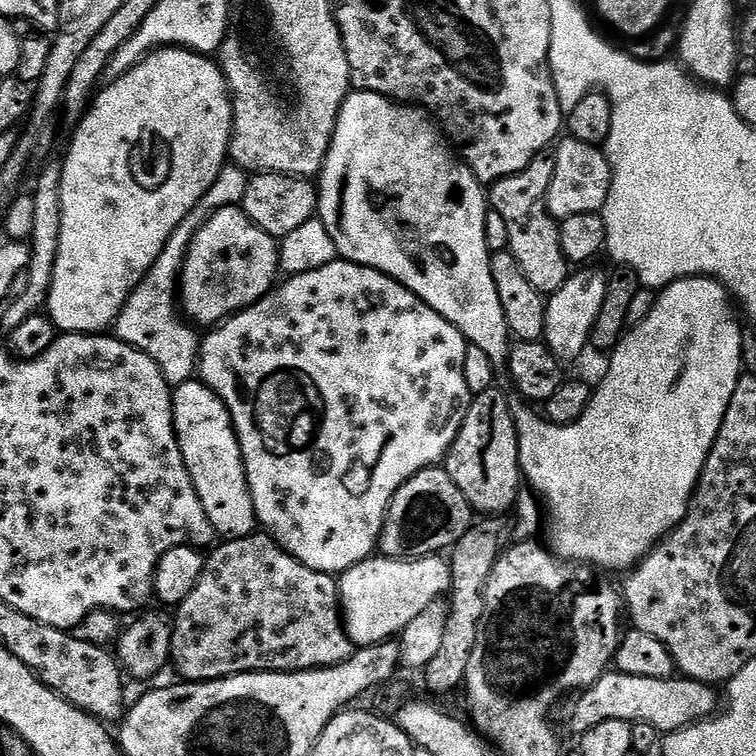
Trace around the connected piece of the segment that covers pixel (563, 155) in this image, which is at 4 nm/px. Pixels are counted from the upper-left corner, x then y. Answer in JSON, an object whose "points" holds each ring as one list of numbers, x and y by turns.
{"points":[[564,138,554,148,554,174,550,178,550,190,546,194,548,212,557,222,571,218,573,214,590,214,600,212,606,198,610,194,612,185,612,167,608,165,607,155,597,145,578,142,571,138]]}

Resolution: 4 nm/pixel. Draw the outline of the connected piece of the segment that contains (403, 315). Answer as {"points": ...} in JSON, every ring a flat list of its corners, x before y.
{"points":[[337,258,330,266,322,266,322,270,310,270,306,274,289,276,283,282,277,283,272,291,267,292,257,304,251,304,249,308,243,308,241,312,234,313,227,320,221,320,219,324,209,331,212,333,208,337,205,335,201,339,198,357,198,376,199,379,203,380,207,388,214,390,214,394,218,394,218,398,222,398,222,402,228,408,228,413,232,416,232,425,236,428,236,437,242,450,244,469,246,470,246,478,250,486,250,494,254,498,254,510,256,511,259,527,267,535,271,536,280,547,286,549,291,556,298,558,298,562,302,562,319,572,343,574,346,570,353,568,358,562,369,559,377,551,380,543,380,531,396,491,410,478,414,478,414,474,418,474,424,468,439,465,444,457,448,455,450,446,466,418,466,410,471,406,474,395,470,390,470,386,466,386,466,374,462,374,462,365,466,362,466,350,469,343,454,325,446,322,446,318,442,318,442,314,438,314,433,308,426,306,426,302,422,302,422,298,418,298,413,292,406,290,406,286,402,286,397,280,382,274,378,270,367,268,361,264,351,264,350,261,343,258]]}

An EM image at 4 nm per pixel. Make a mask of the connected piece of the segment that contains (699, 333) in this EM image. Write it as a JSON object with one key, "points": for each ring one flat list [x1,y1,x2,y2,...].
{"points":[[687,276,685,280,676,280,657,295,656,304,650,314,646,314,644,321,629,327,621,336,619,344,612,349,607,357,608,373,601,378,600,385,595,385,582,418,569,424,552,424,527,403,512,404,512,417,516,423,516,432,520,435,520,470,527,487,542,501,542,508,546,513,546,532,548,528,547,543,559,559,565,562,583,562,600,570,609,568,612,572,624,574,635,568,660,543,661,538,686,518,688,504,696,493,696,484,700,481,704,463,718,438,722,418,726,418,730,398,734,398,734,390,742,375,742,324,741,321,736,321,735,311,737,309,734,307,733,297,719,280,710,276]]}

